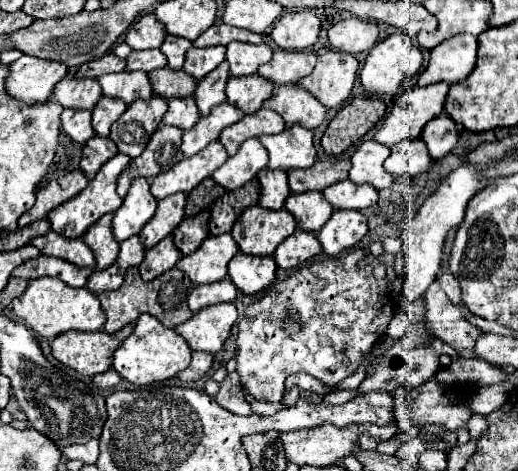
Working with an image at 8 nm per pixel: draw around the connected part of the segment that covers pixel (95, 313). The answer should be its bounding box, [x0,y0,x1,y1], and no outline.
[11,278,105,338]

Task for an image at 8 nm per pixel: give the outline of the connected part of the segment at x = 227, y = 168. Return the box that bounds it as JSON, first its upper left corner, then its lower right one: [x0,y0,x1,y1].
[213,140,269,190]

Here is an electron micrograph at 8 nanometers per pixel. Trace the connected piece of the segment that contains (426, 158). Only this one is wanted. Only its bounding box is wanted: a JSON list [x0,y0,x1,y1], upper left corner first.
[385,138,431,178]

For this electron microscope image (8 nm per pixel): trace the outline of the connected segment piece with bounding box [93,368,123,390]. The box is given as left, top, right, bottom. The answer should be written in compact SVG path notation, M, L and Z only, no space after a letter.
M113 368L93 378L95 386L97 386L97 388L101 388L101 390L109 390L109 388L115 388L115 386L117 386L121 380L123 380L123 378L119 378L119 374L115 374L115 370L113 370Z

